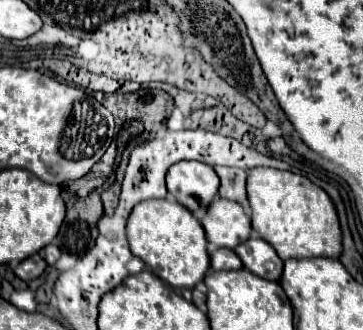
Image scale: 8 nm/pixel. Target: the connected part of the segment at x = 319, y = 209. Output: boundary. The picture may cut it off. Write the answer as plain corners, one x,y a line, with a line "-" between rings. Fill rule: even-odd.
257,167
249,171
247,195
251,203
253,229
261,235
261,239
273,243
283,261
293,257
337,259
341,255
341,227
335,205
331,197
307,177
291,171

